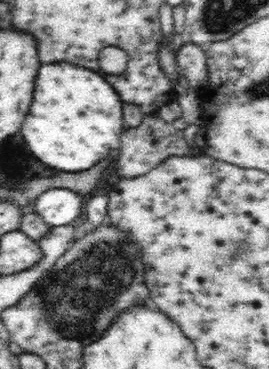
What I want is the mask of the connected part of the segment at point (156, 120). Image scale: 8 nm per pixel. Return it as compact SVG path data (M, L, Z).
M156 113L145 115L142 124L127 129L122 136L122 148L118 156L118 176L126 179L146 174L166 157L188 155L190 149L186 138L173 126L173 123L164 121Z

